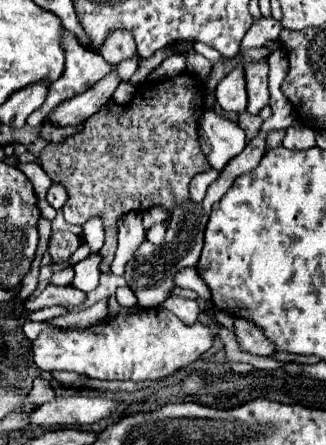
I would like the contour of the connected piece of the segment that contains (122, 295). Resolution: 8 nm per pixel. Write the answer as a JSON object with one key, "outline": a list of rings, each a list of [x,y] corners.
{"outline":[[[122,286],[122,288],[116,290],[116,300],[118,300],[118,304],[124,306],[124,308],[130,308],[130,306],[136,306],[136,304],[138,304],[134,292],[130,292],[128,286]]]}

